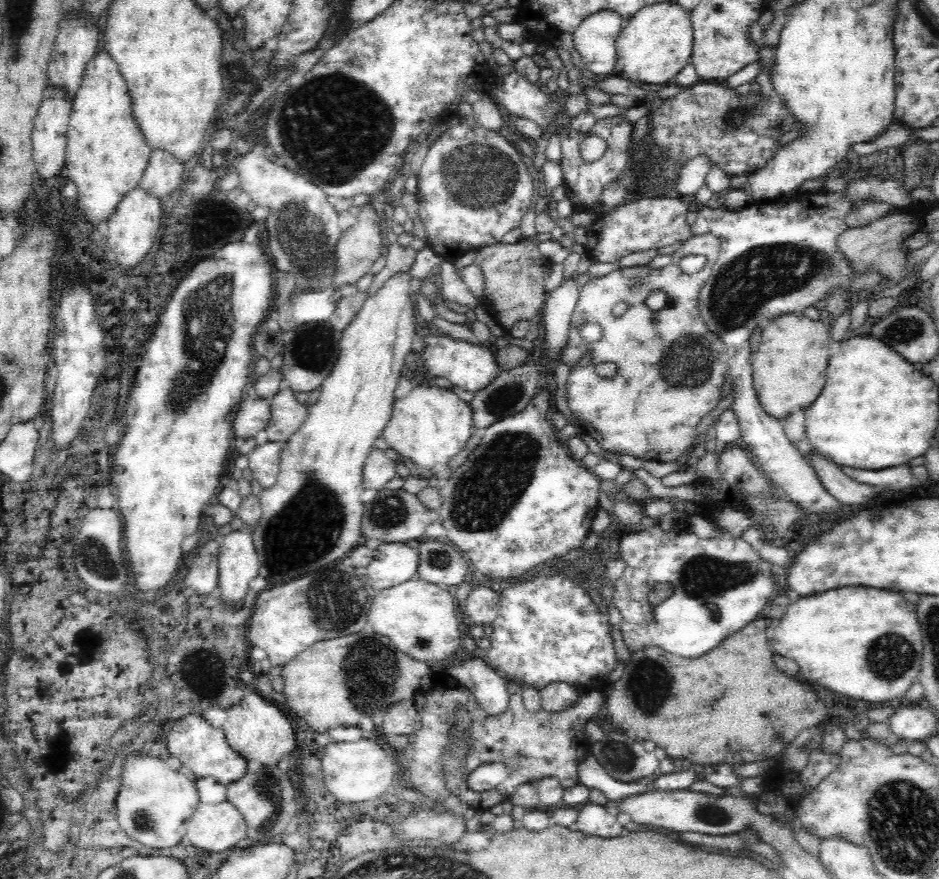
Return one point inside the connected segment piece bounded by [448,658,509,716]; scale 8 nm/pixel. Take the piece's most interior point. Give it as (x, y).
(490, 690)

